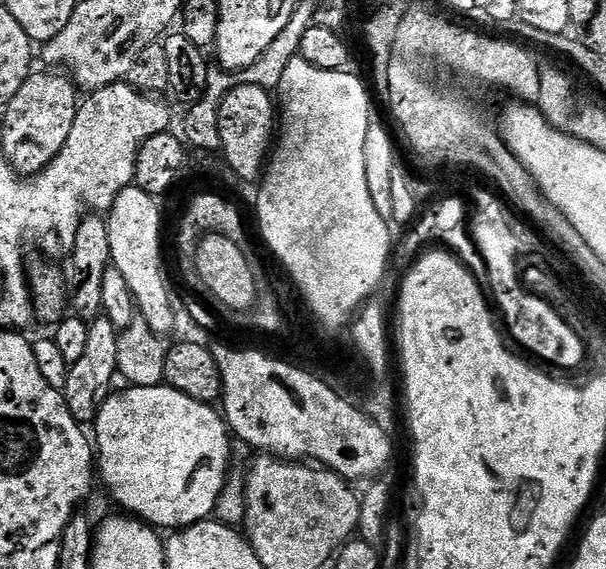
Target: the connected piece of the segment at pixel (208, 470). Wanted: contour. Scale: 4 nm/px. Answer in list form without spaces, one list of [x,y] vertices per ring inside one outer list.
[[[167,384],[129,385],[124,389],[128,390],[121,394],[109,394],[94,423],[98,474],[99,477],[100,474],[104,477],[113,500],[124,509],[121,511],[139,518],[153,528],[183,528],[211,519],[216,502],[226,489],[224,481],[228,478],[228,457],[232,454],[233,439],[221,411],[215,405],[194,400]]]

